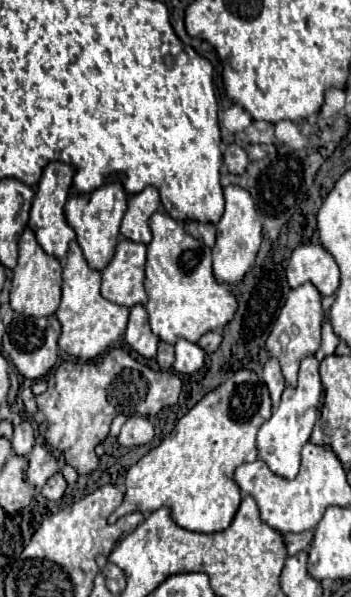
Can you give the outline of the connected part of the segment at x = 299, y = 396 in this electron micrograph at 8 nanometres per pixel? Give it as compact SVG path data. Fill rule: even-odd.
M309 356L301 362L297 388L291 388L291 386L285 388L279 408L257 432L259 458L269 466L269 470L273 470L273 474L287 478L287 480L293 480L297 476L299 462L301 462L301 448L309 442L311 430L319 416L321 394L323 394L323 386L321 386L321 376L319 376L319 362L315 360L315 356Z

